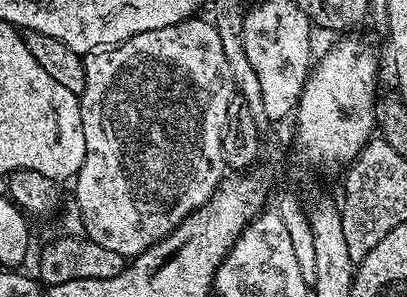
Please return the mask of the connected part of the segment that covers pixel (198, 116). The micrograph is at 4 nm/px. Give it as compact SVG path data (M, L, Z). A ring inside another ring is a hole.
M193 16L187 22L177 26L158 28L150 32L142 32L118 46L97 50L83 55L84 71L86 72L86 88L78 97L82 112L82 136L86 136L86 156L82 160L82 168L76 173L76 206L79 221L84 222L83 233L87 239L102 244L131 260L137 254L146 252L156 242L161 242L167 234L186 216L195 210L201 210L210 200L210 196L220 185L226 174L224 165L224 130L228 126L228 109L234 97L234 83L230 64L226 64L226 52L222 52L222 40L218 40L218 32L211 21L203 22L200 16Z

